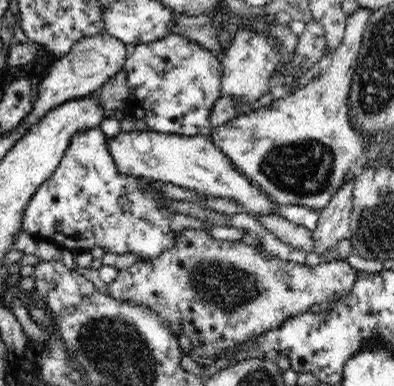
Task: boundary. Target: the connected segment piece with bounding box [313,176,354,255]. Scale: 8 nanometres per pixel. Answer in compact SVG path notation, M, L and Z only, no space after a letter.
M352 176L345 178L344 184L335 192L329 203L319 211L320 216L317 222L317 228L313 231L315 239L315 252L322 255L337 246L341 240L346 240L350 237L350 212L351 212L351 197L353 192L354 179Z

